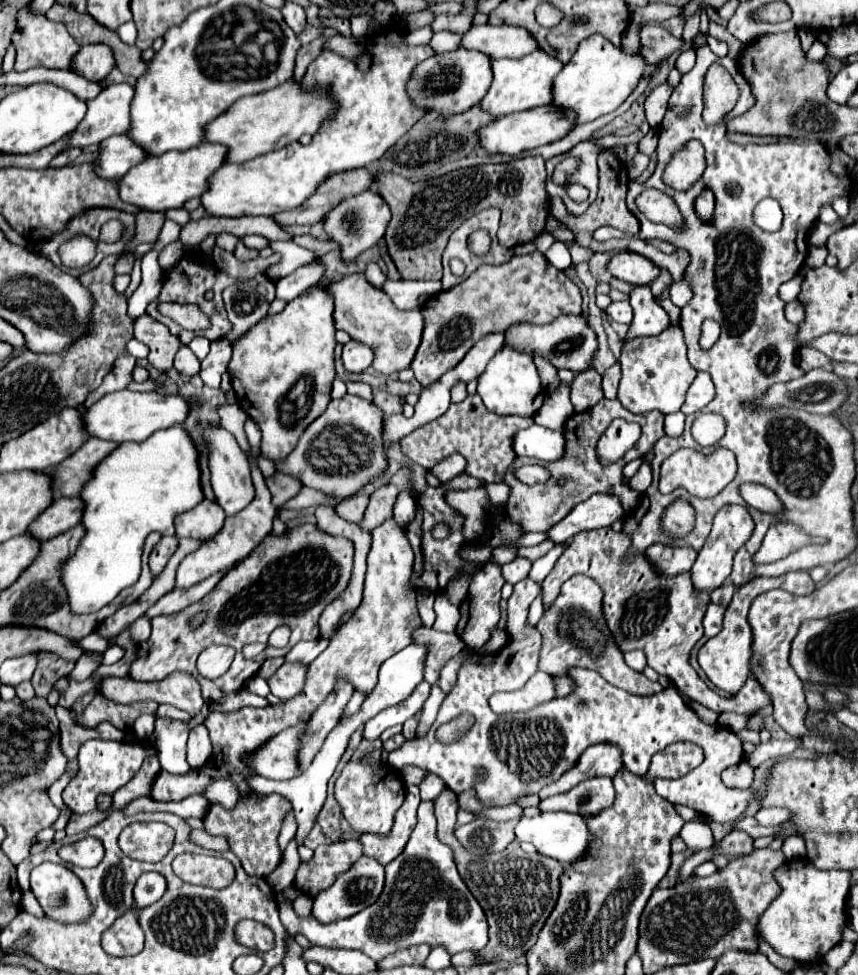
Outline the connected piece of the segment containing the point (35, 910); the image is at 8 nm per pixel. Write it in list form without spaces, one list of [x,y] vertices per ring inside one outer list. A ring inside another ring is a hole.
[[[23,891],[23,899],[21,899],[21,903],[23,903],[23,909],[25,909],[25,911],[29,911],[29,913],[41,917],[43,909],[39,907],[39,901],[35,899],[35,895],[33,895],[31,891]]]

